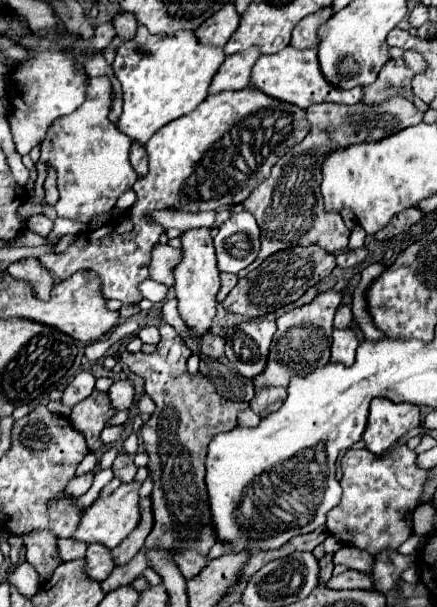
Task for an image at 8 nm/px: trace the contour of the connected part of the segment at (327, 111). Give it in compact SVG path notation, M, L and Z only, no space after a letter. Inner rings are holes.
M391 96L379 104L365 106L345 106L345 104L315 104L307 108L307 120L311 122L311 132L299 142L291 154L281 156L281 160L273 166L269 180L257 186L251 196L243 202L243 208L249 210L263 236L259 258L265 260L279 250L287 250L293 246L311 246L319 244L329 254L337 254L347 248L351 230L343 224L341 214L325 212L323 196L319 192L321 184L321 166L325 158L341 148L361 142L377 142L383 140L403 128L419 124L421 114L411 104L411 100L403 96Z

